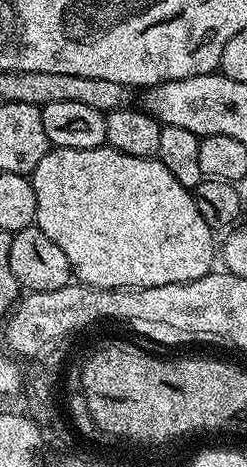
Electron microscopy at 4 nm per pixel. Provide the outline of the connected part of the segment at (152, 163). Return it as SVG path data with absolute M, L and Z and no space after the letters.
M102 145L92 150L60 150L52 148L48 150L45 160L37 164L35 173L30 175L33 188L37 192L37 212L35 222L65 252L71 265L71 273L82 285L96 286L98 290L134 290L145 286L164 286L165 284L181 284L182 282L192 282L201 276L212 273L214 264L217 262L217 234L211 229L209 224L205 224L205 216L197 212L195 195L192 191L184 188L169 168L159 162L158 157L142 158L141 156L125 156L117 152L112 146Z

